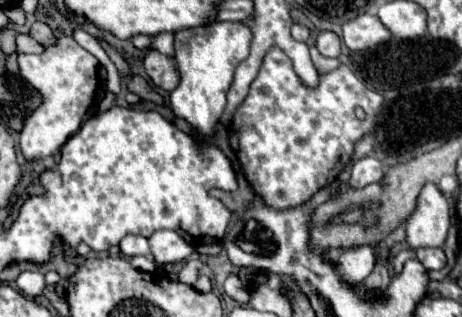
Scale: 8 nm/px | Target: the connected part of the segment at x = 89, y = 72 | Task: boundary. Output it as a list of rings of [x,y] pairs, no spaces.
[[[60,36],[56,38],[56,44],[46,46],[42,54],[18,54],[18,66],[20,76],[42,96],[42,104],[24,120],[24,128],[20,132],[20,150],[28,160],[54,156],[62,144],[78,132],[88,108],[94,102],[100,82],[100,62],[72,36]]]

